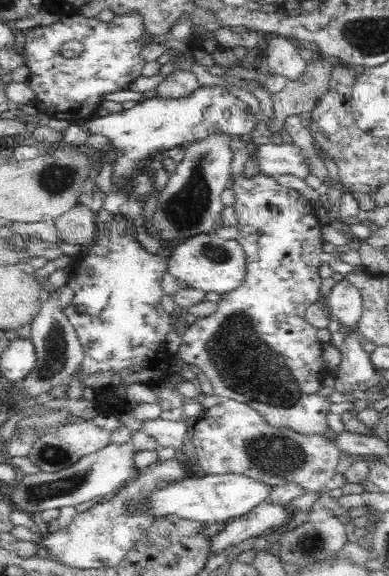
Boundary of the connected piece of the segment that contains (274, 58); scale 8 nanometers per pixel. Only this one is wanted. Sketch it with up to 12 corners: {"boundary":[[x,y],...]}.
{"boundary":[[263,37],[267,67],[288,80],[302,78],[308,61],[297,42]]}

